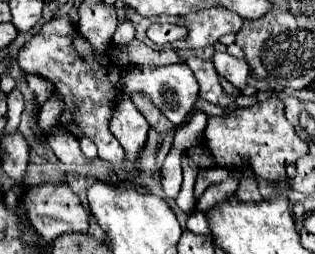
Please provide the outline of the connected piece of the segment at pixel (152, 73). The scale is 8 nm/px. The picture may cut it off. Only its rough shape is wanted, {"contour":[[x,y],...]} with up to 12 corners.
{"contour":[[187,64],[135,66],[121,90],[151,100],[181,126],[199,84]]}

